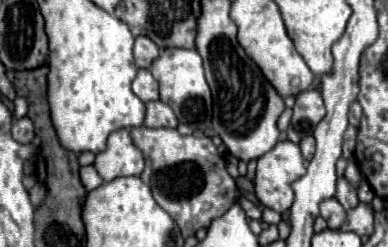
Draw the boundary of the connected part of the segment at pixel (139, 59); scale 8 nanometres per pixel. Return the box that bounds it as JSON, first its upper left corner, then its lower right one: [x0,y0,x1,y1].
[134,36,160,68]

